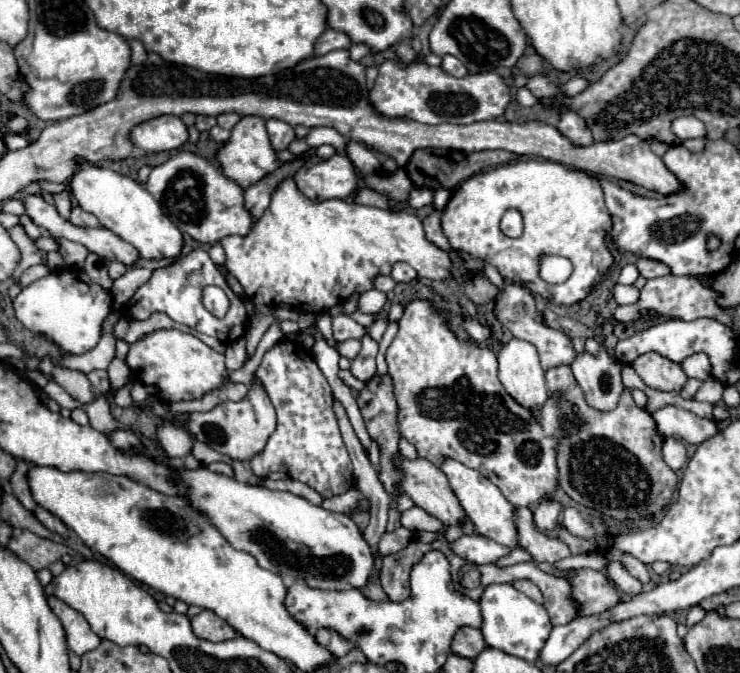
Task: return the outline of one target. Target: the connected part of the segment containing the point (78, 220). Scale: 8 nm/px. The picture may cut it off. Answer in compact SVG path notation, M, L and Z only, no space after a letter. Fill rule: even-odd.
M80 206L72 208L70 222L72 222L74 226L80 226L80 228L98 228L98 226L100 226L98 218L92 216L92 214L88 214L88 212L84 212Z

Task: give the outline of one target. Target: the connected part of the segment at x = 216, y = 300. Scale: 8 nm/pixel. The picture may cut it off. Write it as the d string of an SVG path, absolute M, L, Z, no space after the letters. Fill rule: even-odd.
M206 286L204 288L204 306L216 318L224 318L230 302L228 302L228 298L226 298L226 294L224 294L222 288L218 288L218 286Z

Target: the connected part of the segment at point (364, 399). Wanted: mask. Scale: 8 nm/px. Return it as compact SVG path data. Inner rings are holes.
M388 374L386 376L372 376L366 382L366 388L358 396L358 406L360 406L360 412L364 416L364 422L366 422L366 428L372 436L372 440L376 440L380 444L380 462L382 462L380 482L384 484L386 490L398 492L396 484L400 480L400 470L394 466L394 456L400 452L400 448L398 448L400 434L398 434L398 404L396 404L394 390L392 390L392 378Z

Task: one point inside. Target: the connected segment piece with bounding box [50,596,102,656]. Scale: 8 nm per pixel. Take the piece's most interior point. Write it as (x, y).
(79, 637)

